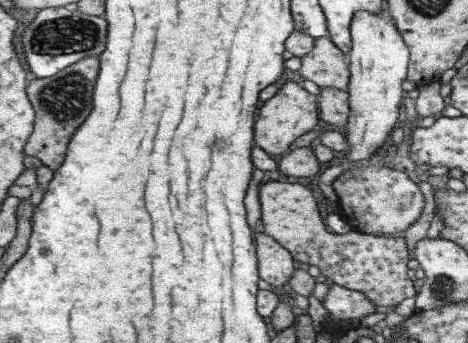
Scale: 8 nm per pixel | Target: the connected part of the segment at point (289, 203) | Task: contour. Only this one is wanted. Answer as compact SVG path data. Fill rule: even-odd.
M275 177L260 189L267 232L274 236L295 261L318 266L321 273L333 283L346 289L364 293L376 305L396 307L404 299L415 297L414 282L408 278L408 247L403 237L384 237L354 232L338 237L328 233L322 221L318 201L312 191L298 182L288 183Z

